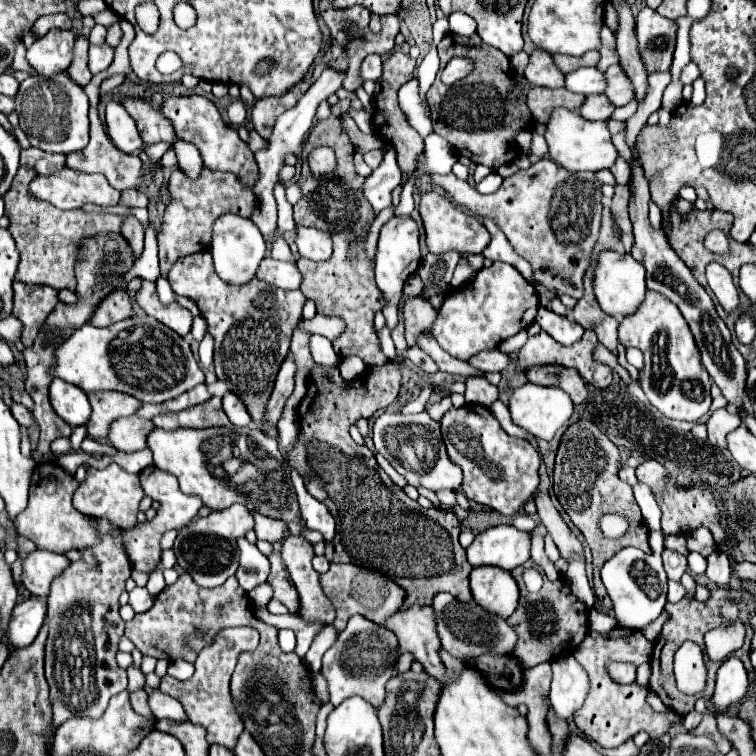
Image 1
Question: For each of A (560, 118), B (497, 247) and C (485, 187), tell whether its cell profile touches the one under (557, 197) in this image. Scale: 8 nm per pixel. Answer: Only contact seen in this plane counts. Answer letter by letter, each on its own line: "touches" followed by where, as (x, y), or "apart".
A: touches (567, 169)
B: touches (510, 243)
C: touches (489, 193)

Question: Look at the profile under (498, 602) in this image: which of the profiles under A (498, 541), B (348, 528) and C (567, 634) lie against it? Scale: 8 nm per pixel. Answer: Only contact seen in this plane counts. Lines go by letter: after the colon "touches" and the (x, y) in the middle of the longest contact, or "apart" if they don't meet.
A: touches (493, 566)
B: touches (469, 584)
C: touches (518, 596)

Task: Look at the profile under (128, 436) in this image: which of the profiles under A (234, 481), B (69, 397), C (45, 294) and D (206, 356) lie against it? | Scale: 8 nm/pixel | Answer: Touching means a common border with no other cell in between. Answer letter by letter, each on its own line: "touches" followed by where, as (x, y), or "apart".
A: touches (147, 435)
B: apart
C: apart
D: apart

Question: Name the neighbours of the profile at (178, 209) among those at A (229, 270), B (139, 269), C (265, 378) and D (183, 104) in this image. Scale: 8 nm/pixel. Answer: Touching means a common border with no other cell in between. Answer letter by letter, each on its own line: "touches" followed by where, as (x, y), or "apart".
A: touches (216, 220)
B: touches (157, 254)
C: touches (185, 255)
D: touches (231, 172)

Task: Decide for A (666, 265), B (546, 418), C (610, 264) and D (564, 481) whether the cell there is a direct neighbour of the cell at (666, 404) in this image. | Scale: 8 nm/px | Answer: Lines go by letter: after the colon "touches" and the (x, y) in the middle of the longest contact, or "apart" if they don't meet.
A: touches (688, 327)
B: apart
C: touches (636, 308)
D: apart

